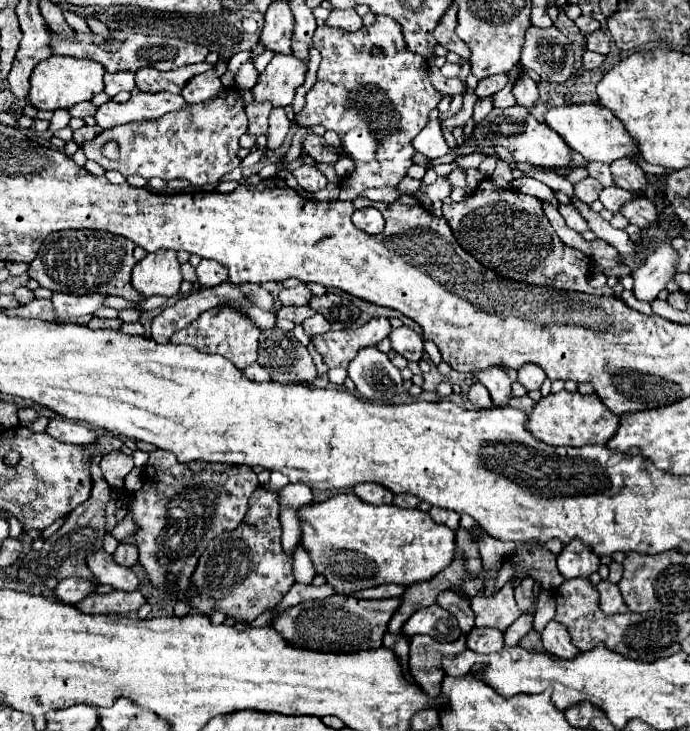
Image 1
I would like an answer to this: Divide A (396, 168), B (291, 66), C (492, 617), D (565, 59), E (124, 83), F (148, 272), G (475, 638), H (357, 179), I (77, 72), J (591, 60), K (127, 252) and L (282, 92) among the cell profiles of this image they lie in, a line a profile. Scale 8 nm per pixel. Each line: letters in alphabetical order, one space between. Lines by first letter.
A H
B L
C
D
E
F
G
I
J
K

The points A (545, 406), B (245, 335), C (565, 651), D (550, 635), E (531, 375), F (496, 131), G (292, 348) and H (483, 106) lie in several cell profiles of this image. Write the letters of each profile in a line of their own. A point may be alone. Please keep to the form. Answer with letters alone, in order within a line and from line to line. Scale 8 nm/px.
A
B
C D
E
F
G
H

